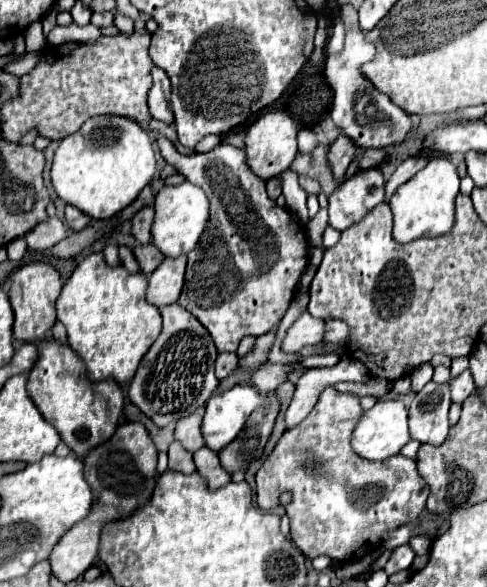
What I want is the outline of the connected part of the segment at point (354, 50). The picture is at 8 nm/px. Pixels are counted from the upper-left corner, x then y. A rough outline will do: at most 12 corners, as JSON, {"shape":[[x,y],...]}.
{"shape":[[346,31],[326,59],[332,121],[364,149],[408,139],[410,115],[362,73],[374,45]]}

